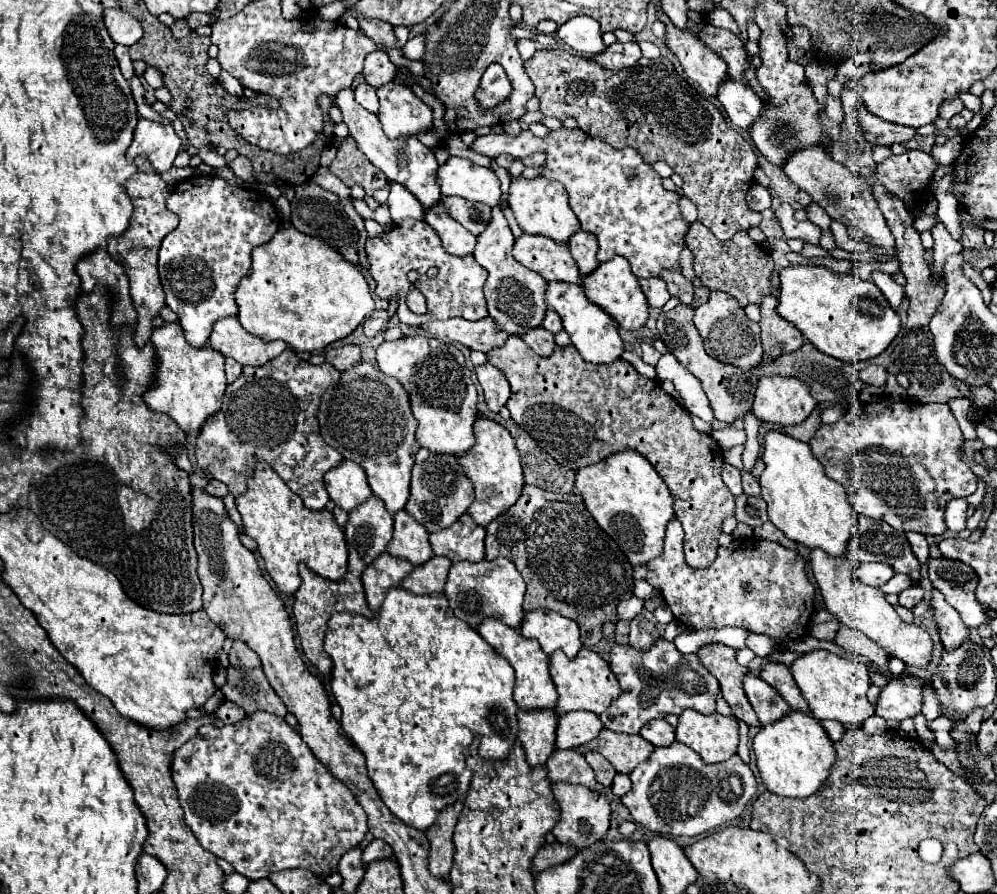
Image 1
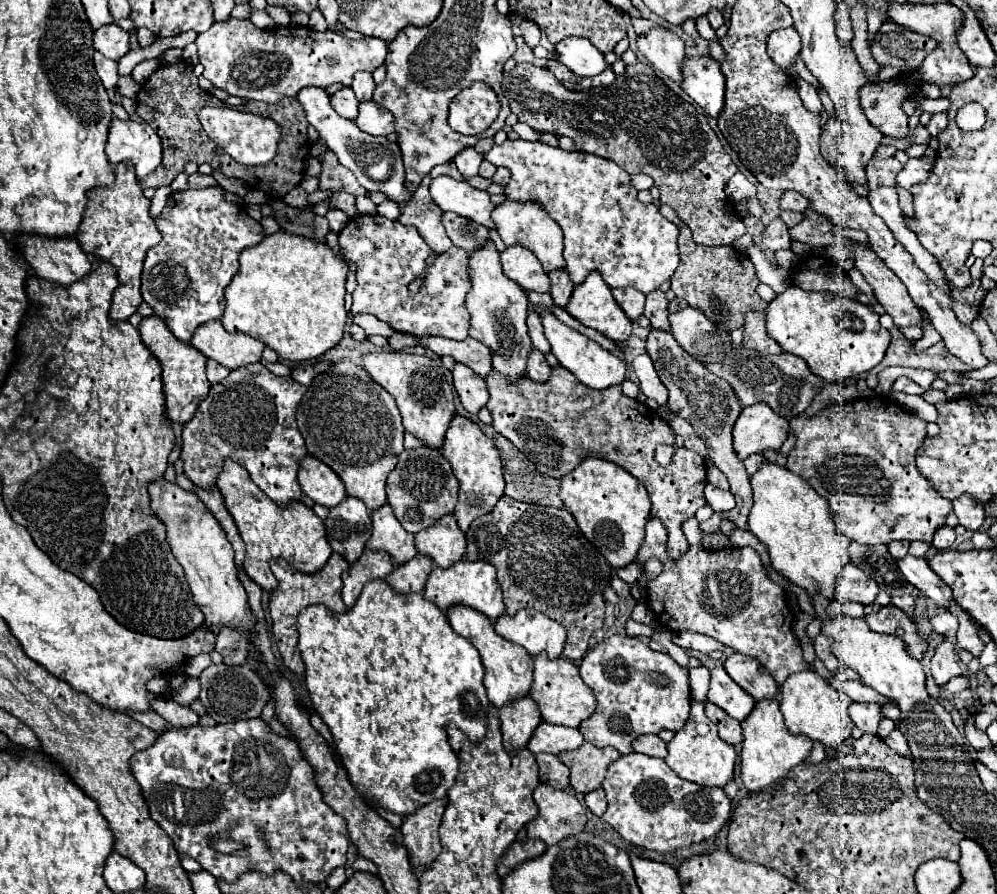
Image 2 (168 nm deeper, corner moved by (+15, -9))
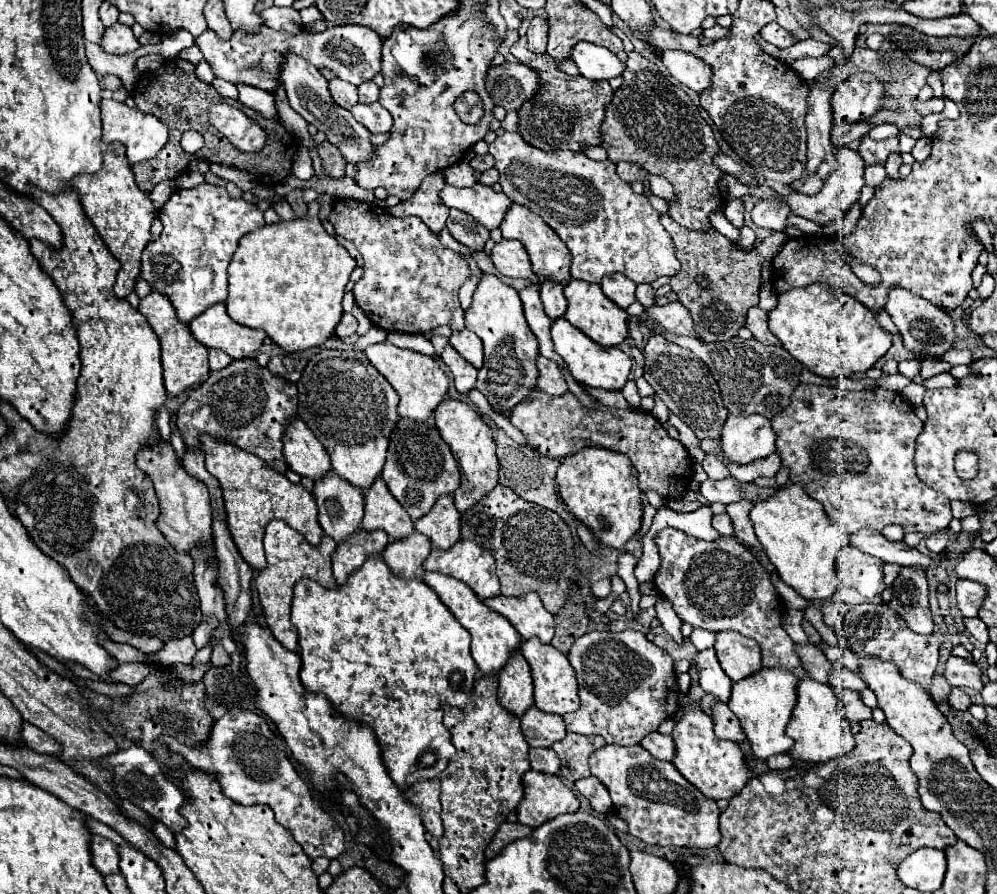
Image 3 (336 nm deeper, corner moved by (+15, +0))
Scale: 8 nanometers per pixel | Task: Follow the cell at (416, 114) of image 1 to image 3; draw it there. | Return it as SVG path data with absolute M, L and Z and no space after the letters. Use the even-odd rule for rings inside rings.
M357 103L351 109L353 117L365 125L373 135L375 133L385 133L391 129L391 115L387 109L383 109L379 103L369 103L369 105L361 105Z

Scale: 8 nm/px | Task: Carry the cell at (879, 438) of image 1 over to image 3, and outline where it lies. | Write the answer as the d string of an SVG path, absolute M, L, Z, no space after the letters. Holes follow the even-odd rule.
M801 385L797 387L797 393L793 395L793 403L771 421L775 433L777 433L777 451L781 453L781 463L787 465L791 469L791 481L793 483L803 483L805 491L823 505L825 513L831 517L831 521L835 525L841 525L849 535L857 533L859 529L867 527L871 531L883 531L887 525L901 525L905 529L905 533L913 533L913 531L921 531L925 535L937 533L941 529L947 529L949 521L951 521L951 507L949 507L949 499L943 493L937 493L933 489L929 489L915 473L915 465L913 465L913 453L915 453L915 437L923 431L923 421L915 415L911 403L903 401L903 397L895 391L877 387L877 389L869 389L869 391L845 391L841 387L819 387L819 385Z

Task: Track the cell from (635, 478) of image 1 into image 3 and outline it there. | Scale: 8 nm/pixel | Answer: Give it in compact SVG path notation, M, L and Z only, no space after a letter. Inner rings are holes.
M585 447L581 453L563 459L557 469L559 495L567 509L593 533L599 543L621 549L641 529L641 497L637 473L627 455Z

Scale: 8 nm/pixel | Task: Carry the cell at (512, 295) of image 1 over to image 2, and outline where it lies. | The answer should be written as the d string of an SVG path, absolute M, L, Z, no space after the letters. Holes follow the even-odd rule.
M491 240L485 244L485 248L479 248L471 254L469 274L473 282L465 300L465 308L471 314L469 336L483 342L491 350L493 370L503 374L507 382L515 384L527 374L527 358L533 350L525 324L529 308L527 296L513 280L503 274L499 264L499 252L495 250Z

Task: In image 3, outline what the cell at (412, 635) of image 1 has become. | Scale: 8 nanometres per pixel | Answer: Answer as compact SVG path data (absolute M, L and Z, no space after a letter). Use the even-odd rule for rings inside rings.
M369 557L365 561L365 565L355 571L349 577L349 583L345 587L339 589L323 589L319 583L309 581L309 579L301 579L295 585L295 595L293 595L293 603L291 603L291 623L297 627L299 631L299 647L301 647L301 681L305 685L307 691L313 693L325 693L325 697L331 701L331 705L335 707L337 713L341 713L345 719L353 719L361 725L367 725L373 729L377 743L381 747L381 755L383 755L383 763L387 767L387 773L391 775L393 783L401 789L407 791L411 785L415 785L417 781L427 781L433 777L439 777L441 771L447 769L449 759L455 753L455 747L451 743L451 735L443 725L443 709L441 703L449 703L451 707L465 707L473 695L473 687L475 687L475 677L477 677L477 665L471 657L471 635L465 631L465 627L453 617L453 613L441 603L441 599L437 597L437 593L433 589L429 589L429 585L421 583L419 579L399 579L395 577L389 567L385 565L385 561L381 557Z

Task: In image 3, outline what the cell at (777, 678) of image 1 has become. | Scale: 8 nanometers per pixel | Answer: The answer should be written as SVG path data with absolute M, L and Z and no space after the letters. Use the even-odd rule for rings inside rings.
M733 631L717 633L715 651L721 667L733 681L741 681L763 669L757 643L745 635L737 635Z

